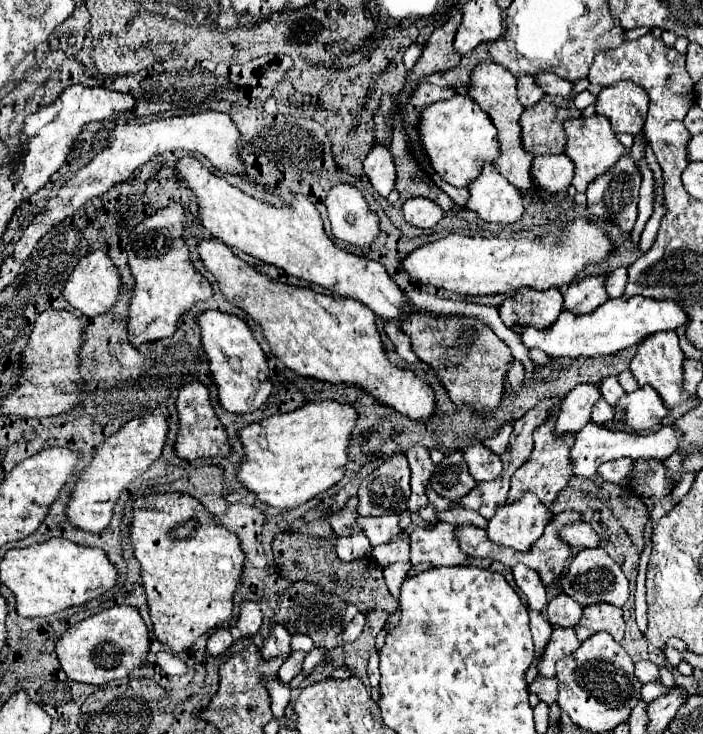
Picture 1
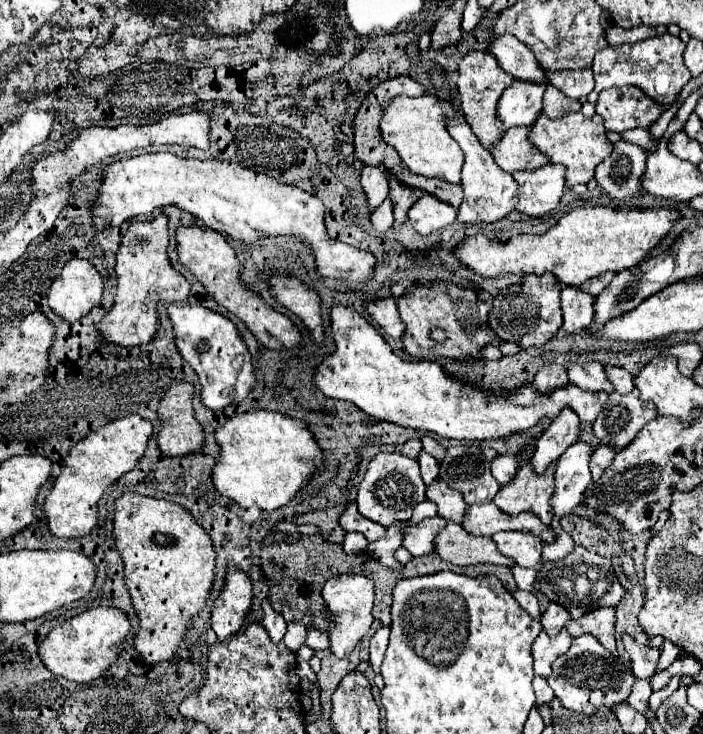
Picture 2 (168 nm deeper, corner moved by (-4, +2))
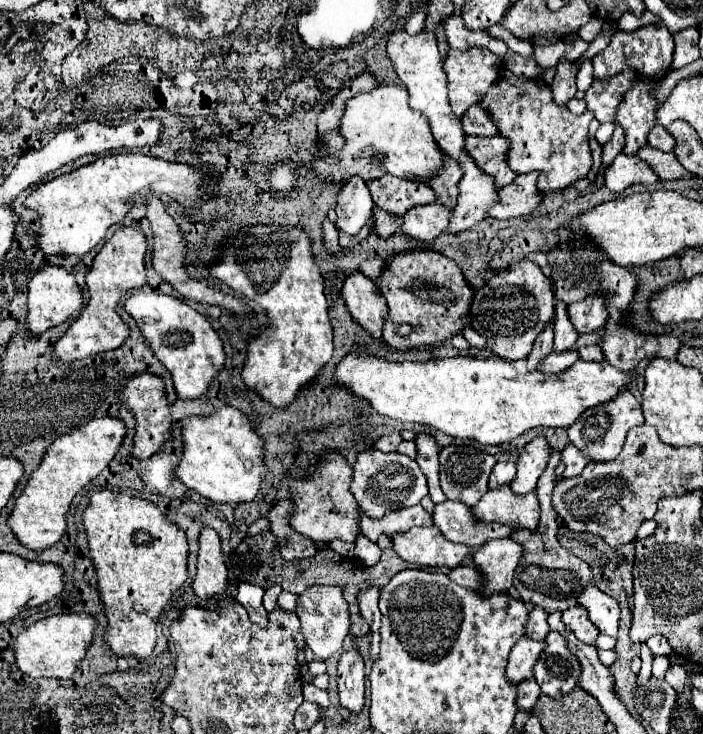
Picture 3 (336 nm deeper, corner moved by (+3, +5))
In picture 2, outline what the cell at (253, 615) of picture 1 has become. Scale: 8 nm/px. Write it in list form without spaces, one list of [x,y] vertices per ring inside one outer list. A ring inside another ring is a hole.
[[[227,564],[227,582],[213,606],[213,630],[219,640],[239,632],[253,608],[253,584],[249,576]]]

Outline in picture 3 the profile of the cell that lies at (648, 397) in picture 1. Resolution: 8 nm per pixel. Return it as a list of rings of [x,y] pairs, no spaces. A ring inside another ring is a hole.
[[[624,391],[616,399],[584,411],[584,415],[580,415],[580,419],[576,419],[576,423],[572,427],[568,427],[568,439],[576,449],[584,451],[584,455],[590,457],[590,461],[604,463],[604,461],[616,459],[616,455],[620,453],[620,449],[624,445],[626,433],[632,427],[642,425],[642,423],[644,423],[644,417],[642,417],[640,403],[636,401],[636,397],[630,391]]]

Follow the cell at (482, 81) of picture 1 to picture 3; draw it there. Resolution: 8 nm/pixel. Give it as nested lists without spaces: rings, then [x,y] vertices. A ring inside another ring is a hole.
[[[484,49],[448,51],[444,71],[448,77],[448,99],[456,117],[476,105],[498,79],[500,59]]]

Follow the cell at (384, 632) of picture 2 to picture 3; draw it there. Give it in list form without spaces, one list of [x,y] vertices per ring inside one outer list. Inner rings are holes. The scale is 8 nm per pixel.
[[[368,585],[366,589],[362,589],[358,593],[358,607],[362,617],[366,617],[370,629],[376,633],[380,627],[380,611],[378,611],[378,593],[380,587],[378,585]]]

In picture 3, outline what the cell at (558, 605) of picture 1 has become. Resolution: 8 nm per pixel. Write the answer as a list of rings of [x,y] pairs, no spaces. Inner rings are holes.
[[[534,607],[528,613],[528,623],[526,623],[526,633],[524,635],[534,639],[534,641],[544,641],[544,637],[550,631],[546,619],[548,619],[548,613],[544,613],[544,609],[540,609],[540,607]]]

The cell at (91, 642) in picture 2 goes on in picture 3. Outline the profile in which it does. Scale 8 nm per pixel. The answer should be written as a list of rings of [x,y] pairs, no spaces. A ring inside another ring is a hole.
[[[70,613],[70,615],[52,615],[46,617],[34,625],[30,625],[26,631],[28,635],[18,635],[12,649],[14,649],[14,661],[18,669],[30,677],[56,677],[56,679],[68,679],[76,671],[76,665],[86,653],[86,647],[92,639],[92,633],[96,629],[96,621],[92,615],[86,613]]]

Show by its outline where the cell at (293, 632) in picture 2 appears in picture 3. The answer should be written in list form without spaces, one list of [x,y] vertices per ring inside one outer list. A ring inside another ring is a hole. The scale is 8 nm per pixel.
[[[272,585],[266,589],[266,593],[264,593],[264,609],[266,611],[272,611],[276,607],[276,597],[280,595],[280,591],[282,591],[280,585]]]

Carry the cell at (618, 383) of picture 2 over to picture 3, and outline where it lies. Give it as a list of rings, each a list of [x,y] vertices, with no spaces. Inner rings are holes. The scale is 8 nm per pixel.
[[[588,345],[588,347],[578,347],[578,353],[580,353],[580,359],[584,359],[584,361],[606,361],[598,345]]]

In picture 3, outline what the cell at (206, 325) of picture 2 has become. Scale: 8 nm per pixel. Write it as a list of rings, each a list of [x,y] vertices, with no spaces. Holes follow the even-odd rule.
[[[140,291],[124,299],[122,303],[126,315],[130,315],[148,341],[156,359],[172,375],[174,391],[180,399],[198,399],[206,395],[210,383],[216,379],[224,365],[224,347],[218,333],[210,327],[208,319],[196,309],[188,307],[184,301],[172,295],[162,295],[154,291]]]

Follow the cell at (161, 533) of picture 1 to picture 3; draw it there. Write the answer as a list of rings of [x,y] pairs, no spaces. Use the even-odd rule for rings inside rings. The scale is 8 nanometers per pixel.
[[[108,489],[98,491],[90,497],[90,503],[82,513],[82,521],[86,529],[86,539],[88,539],[90,561],[98,577],[98,595],[108,617],[104,643],[108,645],[114,657],[136,655],[146,659],[152,655],[152,649],[156,645],[156,623],[162,609],[170,601],[172,593],[180,589],[182,583],[188,579],[186,535],[178,525],[170,523],[168,517],[154,503],[140,497],[114,493]]]

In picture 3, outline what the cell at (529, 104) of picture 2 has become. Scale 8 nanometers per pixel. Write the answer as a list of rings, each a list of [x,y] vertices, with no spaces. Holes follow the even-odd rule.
[[[480,105],[470,107],[464,113],[464,119],[460,119],[460,121],[462,121],[462,127],[464,127],[466,135],[482,135],[482,137],[498,135],[496,125],[490,121],[490,115]]]

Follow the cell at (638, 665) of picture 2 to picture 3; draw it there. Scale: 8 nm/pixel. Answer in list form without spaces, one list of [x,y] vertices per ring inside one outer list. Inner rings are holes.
[[[590,585],[590,587],[584,587],[576,603],[588,609],[588,619],[600,629],[600,633],[616,637],[620,607],[614,597],[602,593],[596,585]]]

